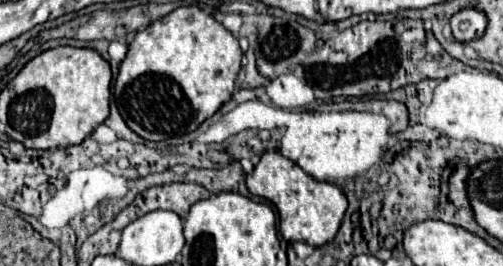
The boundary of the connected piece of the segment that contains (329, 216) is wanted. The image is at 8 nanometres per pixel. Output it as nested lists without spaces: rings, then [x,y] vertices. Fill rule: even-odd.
[[[265,152],[261,156],[253,174],[247,176],[247,188],[251,194],[269,200],[277,208],[281,220],[279,230],[289,244],[305,242],[317,248],[331,242],[347,210],[347,198],[335,184],[309,178],[309,174],[305,174],[293,160],[285,158],[281,152]]]

